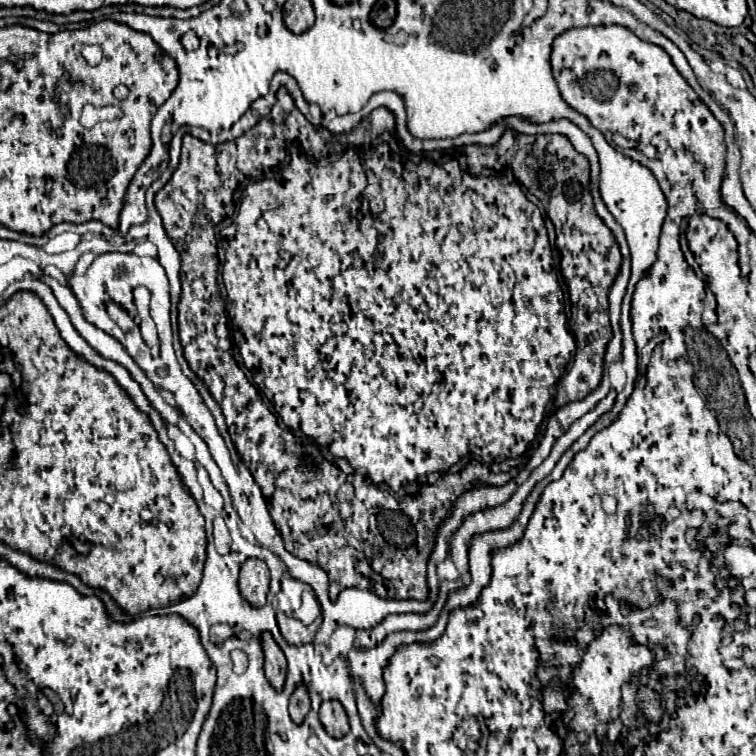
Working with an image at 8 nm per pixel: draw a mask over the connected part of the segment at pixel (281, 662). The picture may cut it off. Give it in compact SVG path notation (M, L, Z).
M268 631L262 633L262 649L266 655L266 663L264 663L266 677L272 687L282 689L284 679L286 679L286 657Z

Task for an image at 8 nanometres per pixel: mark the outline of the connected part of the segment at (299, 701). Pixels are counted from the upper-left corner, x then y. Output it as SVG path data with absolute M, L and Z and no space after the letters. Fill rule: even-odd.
M300 683L296 691L290 697L290 717L294 723L302 723L306 713L310 711L310 695L308 695L308 685Z

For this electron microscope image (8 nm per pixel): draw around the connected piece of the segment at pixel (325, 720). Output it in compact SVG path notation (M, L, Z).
M336 699L324 701L324 703L320 705L320 721L322 721L324 729L326 729L332 737L344 737L344 735L350 731L346 711L344 711L342 703L336 701Z

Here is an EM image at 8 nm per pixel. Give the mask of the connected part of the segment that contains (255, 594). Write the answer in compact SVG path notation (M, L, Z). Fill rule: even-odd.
M246 559L240 569L240 593L242 597L254 605L262 607L266 603L270 573L262 559Z

